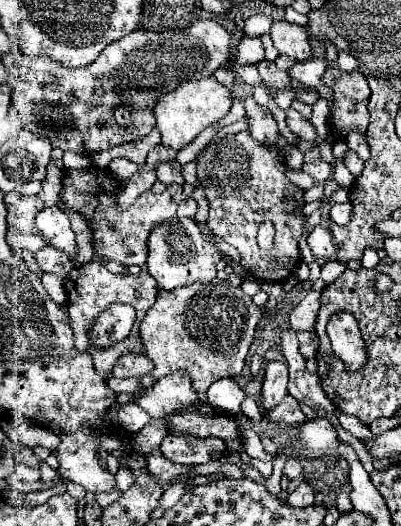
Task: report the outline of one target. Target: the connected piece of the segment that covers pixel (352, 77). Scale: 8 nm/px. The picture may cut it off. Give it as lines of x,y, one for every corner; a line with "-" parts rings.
337,65
325,69
323,83
333,91
333,113
329,117
331,133
345,139
351,131
365,133
369,111
365,101
365,77
361,71
341,71

